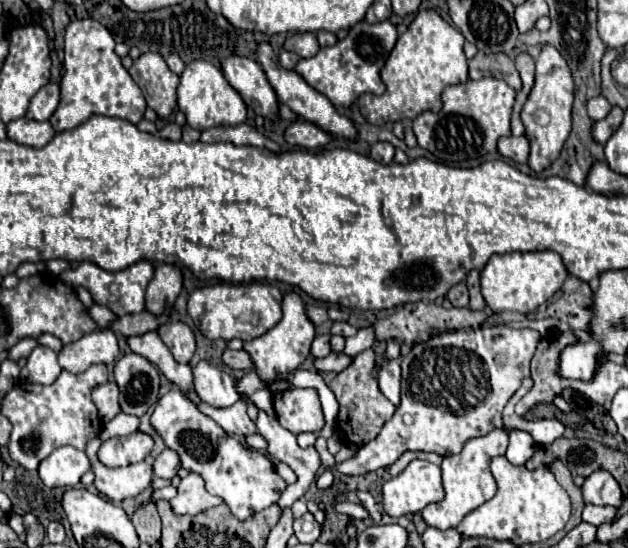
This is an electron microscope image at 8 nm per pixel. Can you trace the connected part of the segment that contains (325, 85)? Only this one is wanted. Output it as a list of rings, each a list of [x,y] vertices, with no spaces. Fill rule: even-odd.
[[[360,21],[336,45],[322,47],[310,59],[300,59],[296,65],[296,71],[304,77],[304,81],[310,87],[326,95],[332,101],[332,105],[346,107],[362,93],[382,95],[386,91],[380,79],[380,69],[384,67],[396,41],[398,41],[398,31],[390,21],[380,21],[374,25],[368,21]]]

